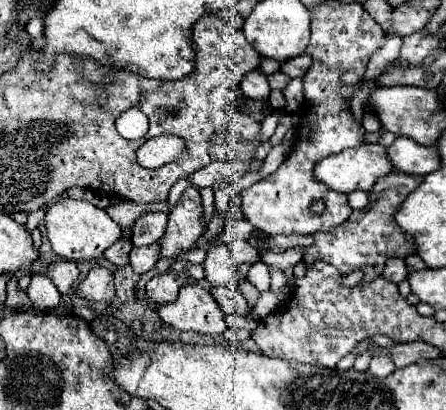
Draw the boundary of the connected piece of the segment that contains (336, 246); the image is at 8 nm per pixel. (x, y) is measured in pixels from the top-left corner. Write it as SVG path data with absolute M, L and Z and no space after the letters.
M393 171L391 175L381 177L375 183L373 191L369 193L369 205L363 211L353 211L353 215L341 227L315 235L315 245L303 247L305 249L303 261L307 265L313 265L315 259L321 259L325 263L335 265L343 275L349 275L351 271L363 267L363 273L365 273L363 283L369 283L369 281L381 277L383 267L389 257L405 259L415 253L415 241L407 231L403 231L395 223L395 211L397 211L397 207L401 207L401 203L407 199L407 195L419 187L421 181L423 179L417 175L407 175L407 173L399 173L399 171Z

